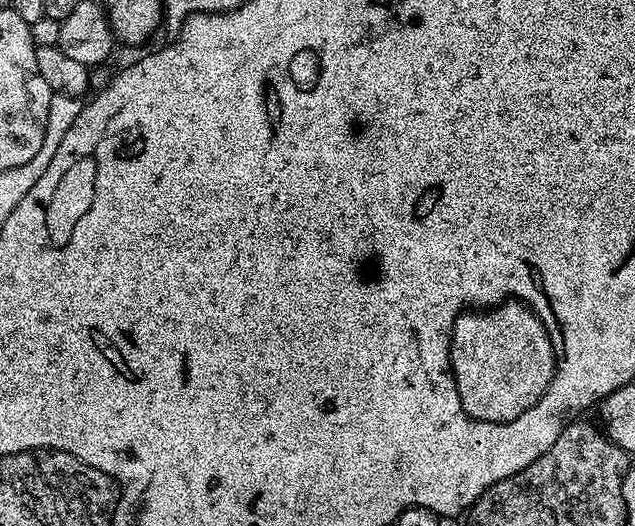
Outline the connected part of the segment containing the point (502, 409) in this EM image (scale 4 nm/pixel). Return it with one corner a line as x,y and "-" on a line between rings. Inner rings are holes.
506,300
484,310
467,310
456,318
449,340
449,363
465,411
479,422
505,423
517,419
545,394
554,376
556,354
549,333
524,303

